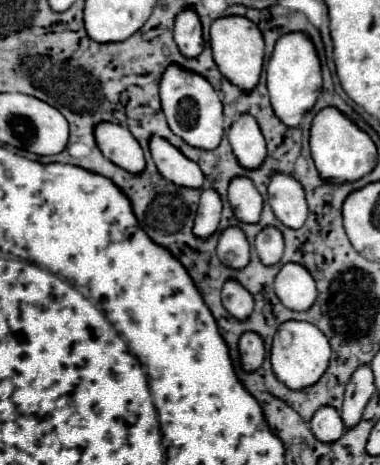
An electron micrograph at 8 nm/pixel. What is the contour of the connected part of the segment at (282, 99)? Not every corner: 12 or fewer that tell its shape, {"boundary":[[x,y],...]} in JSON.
{"boundary":[[285,33],[267,63],[275,115],[291,127],[321,93],[305,33]]}

